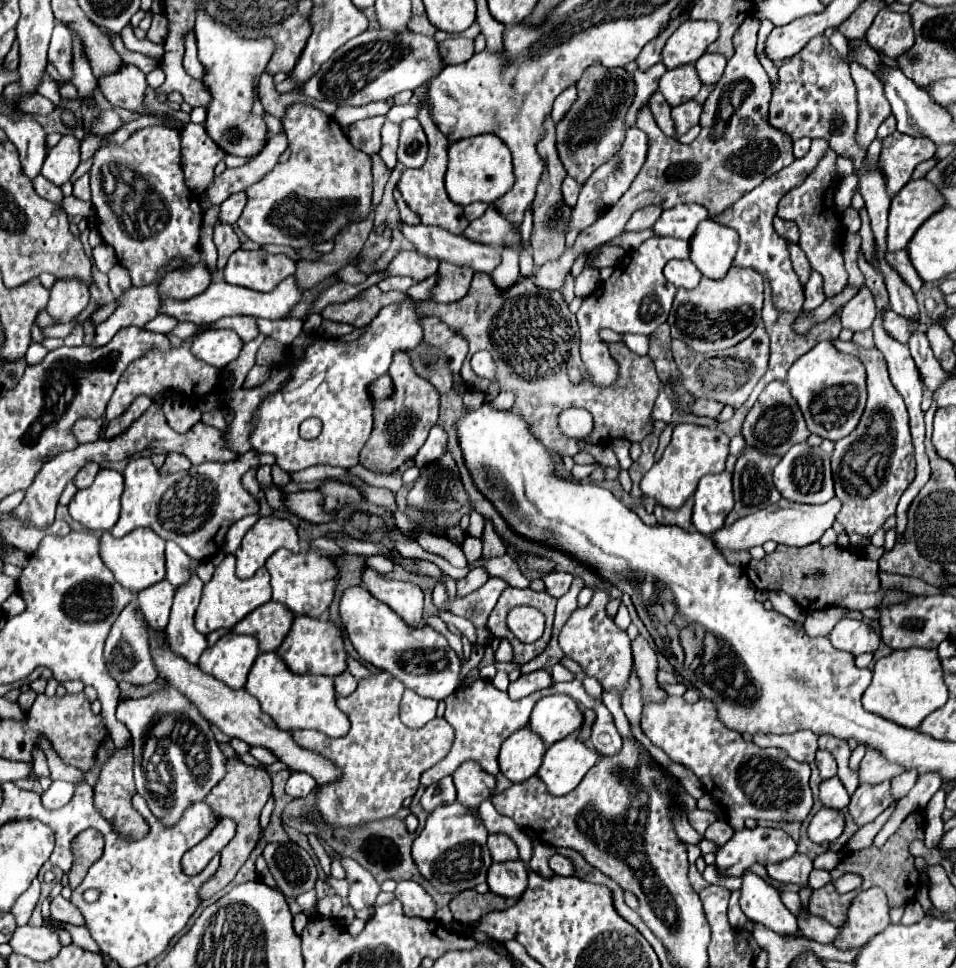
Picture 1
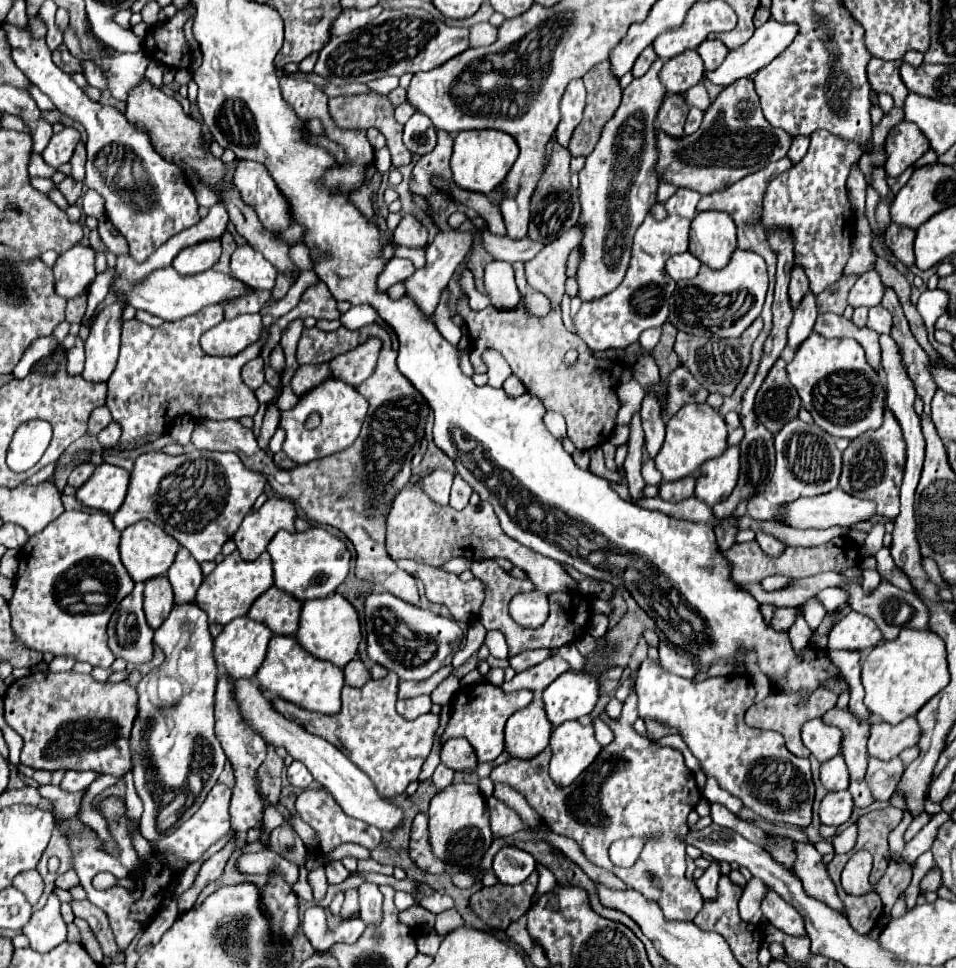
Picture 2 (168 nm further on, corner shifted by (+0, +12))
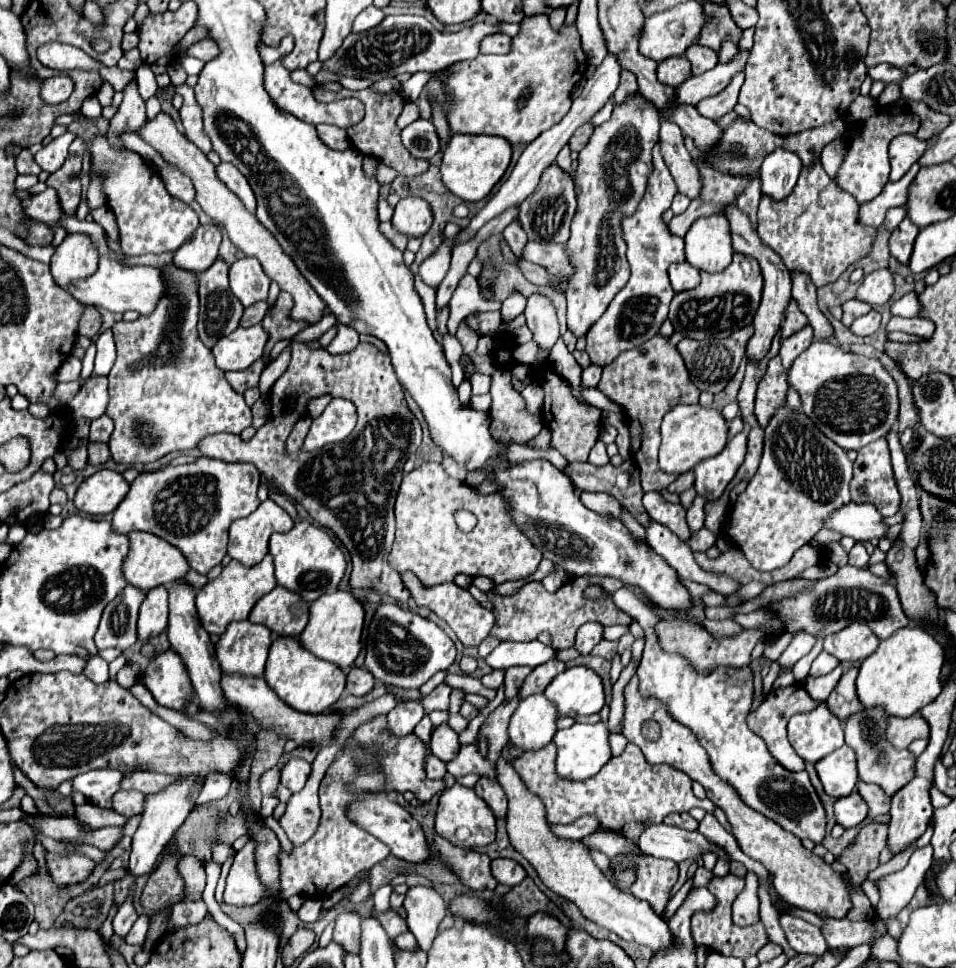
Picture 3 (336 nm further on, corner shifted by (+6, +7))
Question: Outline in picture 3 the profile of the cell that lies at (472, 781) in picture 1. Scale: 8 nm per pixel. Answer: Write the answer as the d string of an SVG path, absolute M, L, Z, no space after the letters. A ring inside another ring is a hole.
M439 725L439 727L433 729L429 747L431 747L431 753L435 757L439 757L441 761L449 763L459 755L459 747L461 747L459 735L449 725Z

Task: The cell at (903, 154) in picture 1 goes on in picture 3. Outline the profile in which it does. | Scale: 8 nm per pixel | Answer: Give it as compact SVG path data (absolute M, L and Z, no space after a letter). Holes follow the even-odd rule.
M909 133L897 135L889 143L889 159L891 159L889 181L899 181L909 171L909 167L915 161L919 161L925 149L927 149L927 143L919 141L915 135L909 135Z

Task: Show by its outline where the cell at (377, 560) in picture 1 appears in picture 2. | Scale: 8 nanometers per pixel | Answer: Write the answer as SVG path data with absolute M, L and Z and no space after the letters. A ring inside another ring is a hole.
M397 560L397 566L409 572L413 578L421 580L427 600L445 604L455 620L465 624L479 620L477 616L485 598L485 588L481 580L475 578L471 582L461 582L459 576L443 568L425 566L415 560Z

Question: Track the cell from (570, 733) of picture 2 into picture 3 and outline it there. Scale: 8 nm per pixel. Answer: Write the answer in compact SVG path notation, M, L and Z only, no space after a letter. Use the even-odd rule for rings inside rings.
M575 723L569 729L557 731L555 737L553 737L553 743L557 745L557 759L555 759L557 775L561 779L569 779L569 781L583 781L583 779L599 773L599 769L611 757L607 737L609 737L609 731L607 731L605 723L595 723L595 725Z

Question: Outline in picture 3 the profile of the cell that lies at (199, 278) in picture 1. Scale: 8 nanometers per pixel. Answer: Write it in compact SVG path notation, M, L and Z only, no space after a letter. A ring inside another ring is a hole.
M199 225L199 229L187 239L173 257L173 265L177 269L189 271L193 275L209 269L209 265L217 259L221 243L221 233L217 225Z

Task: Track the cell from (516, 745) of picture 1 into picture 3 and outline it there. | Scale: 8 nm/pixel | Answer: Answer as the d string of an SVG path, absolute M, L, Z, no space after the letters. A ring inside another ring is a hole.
M543 693L521 699L509 721L509 745L521 751L543 749L557 731L555 721L555 705L551 705Z

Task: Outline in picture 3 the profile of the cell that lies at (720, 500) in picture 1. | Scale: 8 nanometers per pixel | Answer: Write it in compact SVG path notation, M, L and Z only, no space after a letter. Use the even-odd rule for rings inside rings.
M739 433L725 445L725 449L719 455L709 457L699 465L695 465L693 471L695 471L697 495L705 497L707 501L719 499L727 489L729 481L735 477L737 469L741 467L745 449L747 449L747 435Z

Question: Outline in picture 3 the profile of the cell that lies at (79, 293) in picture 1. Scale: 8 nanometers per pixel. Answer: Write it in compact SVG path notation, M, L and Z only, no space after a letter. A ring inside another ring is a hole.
M69 233L51 257L51 275L59 287L85 279L97 271L97 249L83 233Z

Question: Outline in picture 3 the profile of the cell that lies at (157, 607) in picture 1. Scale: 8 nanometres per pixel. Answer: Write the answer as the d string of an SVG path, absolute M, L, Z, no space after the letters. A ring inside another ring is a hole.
M167 587L151 589L139 609L137 633L141 641L147 641L167 629Z

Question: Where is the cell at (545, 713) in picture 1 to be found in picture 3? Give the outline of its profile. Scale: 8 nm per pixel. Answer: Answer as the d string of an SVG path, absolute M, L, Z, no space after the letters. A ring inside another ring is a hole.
M589 667L565 669L549 683L545 697L557 707L559 717L593 715L605 705L603 683Z

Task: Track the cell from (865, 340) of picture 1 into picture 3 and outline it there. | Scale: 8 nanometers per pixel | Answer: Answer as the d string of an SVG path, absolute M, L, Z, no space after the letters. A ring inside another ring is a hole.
M851 299L851 301L847 301L847 303L843 303L843 325L851 325L857 317L861 317L861 315L865 315L865 313L869 313L873 307L871 305L867 305L867 303L863 303L863 301L857 301L857 299Z

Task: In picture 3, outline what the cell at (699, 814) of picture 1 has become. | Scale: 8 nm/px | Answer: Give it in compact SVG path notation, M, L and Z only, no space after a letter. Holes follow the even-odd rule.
M689 813L667 815L667 817L663 819L663 823L667 823L667 825L675 825L675 827L681 827L681 829L697 829L697 825L699 825Z

